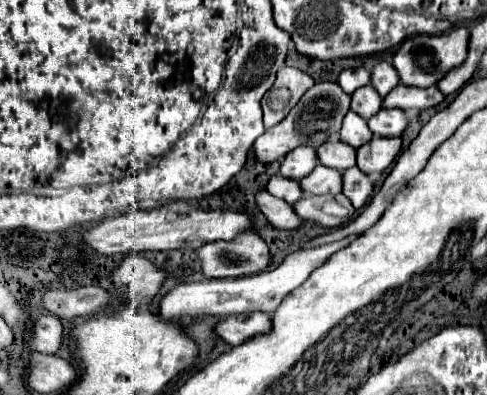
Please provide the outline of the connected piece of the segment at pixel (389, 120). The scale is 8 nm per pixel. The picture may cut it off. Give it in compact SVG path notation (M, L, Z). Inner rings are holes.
M382 108L368 120L368 128L374 136L400 136L402 130L408 126L408 120L400 108L386 110Z

